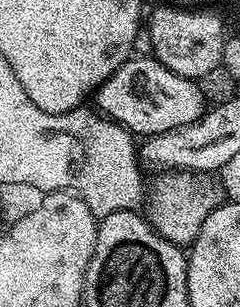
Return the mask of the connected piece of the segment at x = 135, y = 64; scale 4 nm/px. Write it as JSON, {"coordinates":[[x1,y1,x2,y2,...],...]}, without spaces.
{"coordinates":[[126,59,93,93,94,106,100,115,120,123,132,136,146,137,169,133,196,123,205,113,203,91,194,79,186,79,161,65,158,59]]}

